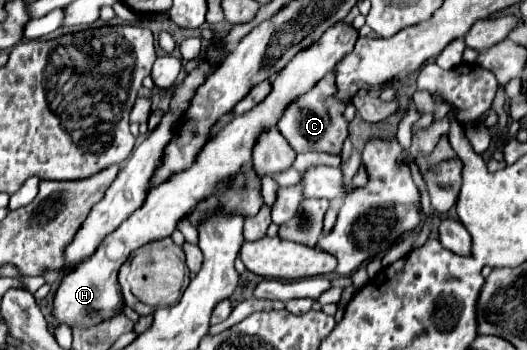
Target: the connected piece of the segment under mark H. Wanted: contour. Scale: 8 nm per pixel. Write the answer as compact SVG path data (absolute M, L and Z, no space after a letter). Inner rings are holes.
M336 23L332 29L328 29L324 33L324 37L320 37L320 41L316 41L312 47L300 51L278 73L276 81L272 83L270 95L262 103L258 103L248 113L234 117L232 123L228 123L218 135L214 135L208 141L208 145L204 145L204 149L200 151L200 157L196 159L196 163L190 169L186 169L184 173L176 173L174 177L164 181L164 185L150 189L144 205L140 209L136 209L136 213L132 213L132 217L128 217L114 233L110 233L100 243L96 253L92 257L88 257L88 261L82 261L76 269L72 269L70 273L64 275L64 279L60 281L60 287L56 289L54 299L52 299L54 317L60 323L66 323L68 327L88 329L88 327L94 327L94 325L106 321L108 317L122 313L124 297L122 297L120 283L118 283L118 269L128 259L128 255L150 241L170 237L174 227L178 225L178 221L198 201L202 201L204 197L210 197L216 191L218 183L228 181L240 169L244 169L248 163L252 163L252 149L254 149L256 141L260 139L260 135L264 131L276 127L276 123L284 115L286 107L292 101L296 101L296 97L306 95L326 73L330 73L336 67L336 63L354 49L356 39L358 39L358 31L352 25Z

